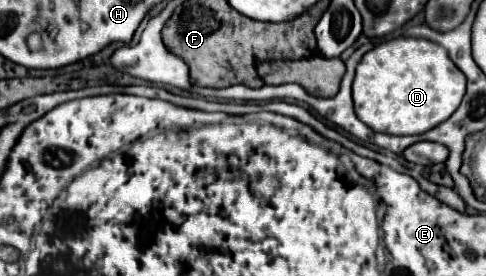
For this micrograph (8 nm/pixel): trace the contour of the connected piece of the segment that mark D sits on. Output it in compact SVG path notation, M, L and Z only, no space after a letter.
M400 37L376 45L372 51L368 51L362 57L360 65L356 67L356 77L352 83L352 99L354 99L356 115L370 129L378 133L390 133L390 135L420 135L446 121L458 109L464 97L464 89L466 89L466 77L450 61L444 47L428 39Z

